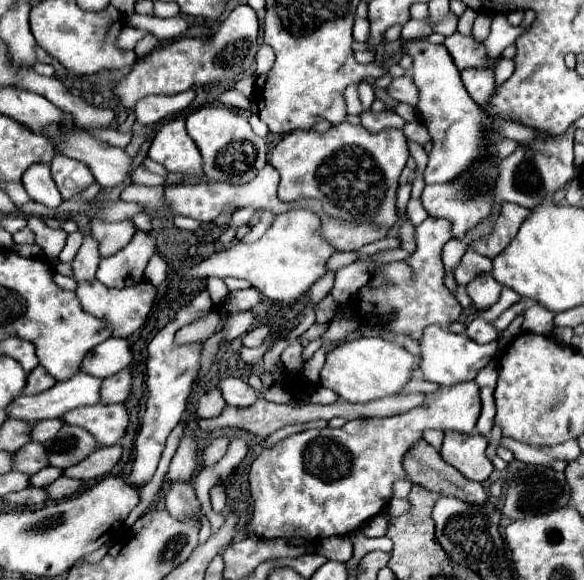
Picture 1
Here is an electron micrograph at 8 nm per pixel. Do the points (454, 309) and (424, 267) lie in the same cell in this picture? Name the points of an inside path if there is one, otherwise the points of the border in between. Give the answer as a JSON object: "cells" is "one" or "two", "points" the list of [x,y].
{"cells":"one","points":[[429,291]]}

